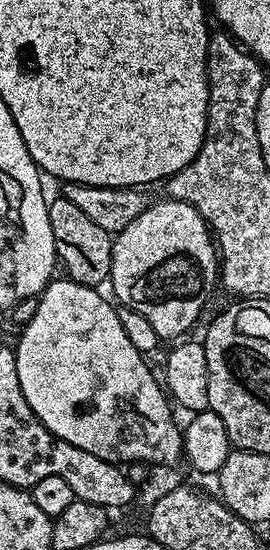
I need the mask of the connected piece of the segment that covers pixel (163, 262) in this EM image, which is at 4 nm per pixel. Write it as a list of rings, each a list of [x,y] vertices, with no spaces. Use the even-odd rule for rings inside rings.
[[[163,198],[160,204],[148,203],[147,209],[114,237],[110,284],[122,307],[149,318],[160,341],[171,342],[190,333],[187,331],[207,304],[207,295],[215,284],[217,288],[217,245],[211,229],[198,210],[185,202]]]

